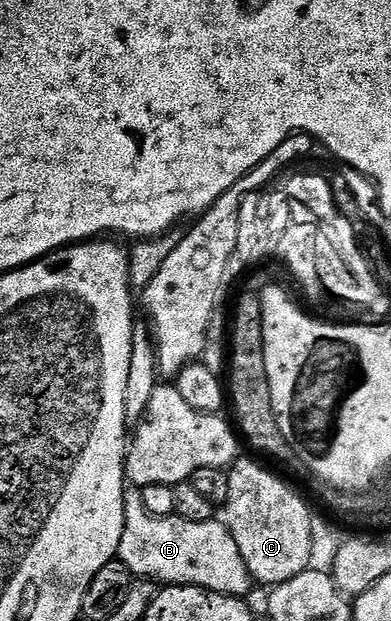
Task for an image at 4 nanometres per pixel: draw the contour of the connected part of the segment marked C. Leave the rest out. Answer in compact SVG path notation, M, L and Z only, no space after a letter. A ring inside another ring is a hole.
M243 457L237 458L227 470L228 497L224 504L224 522L234 536L253 580L275 587L309 568L314 513L276 474Z

